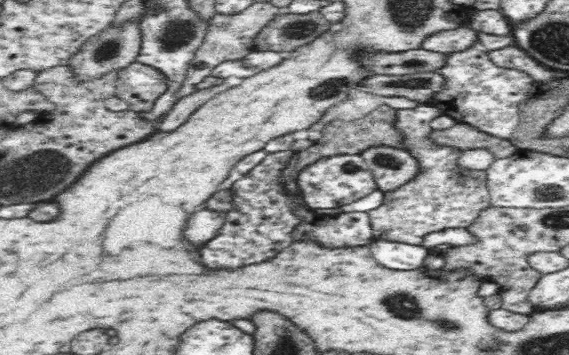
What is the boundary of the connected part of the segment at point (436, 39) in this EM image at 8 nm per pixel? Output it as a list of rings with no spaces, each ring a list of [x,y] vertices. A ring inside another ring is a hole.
[[[457,26],[453,30],[440,30],[430,34],[421,43],[421,48],[431,52],[447,54],[460,51],[469,45],[476,44],[476,31],[467,26]]]

